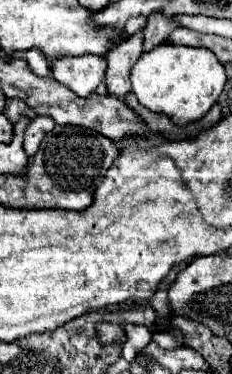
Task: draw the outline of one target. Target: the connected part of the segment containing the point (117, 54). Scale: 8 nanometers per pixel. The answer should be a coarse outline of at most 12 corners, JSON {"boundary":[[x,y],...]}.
{"boundary":[[142,30],[106,54],[108,94],[130,92],[130,68],[142,54]]}

